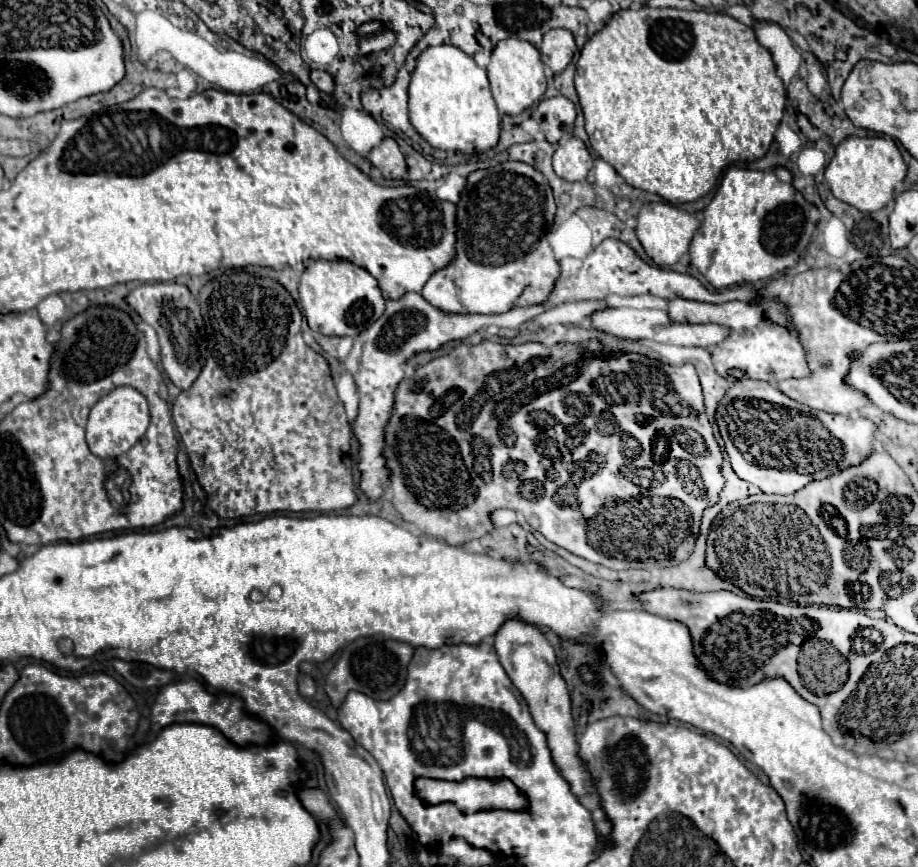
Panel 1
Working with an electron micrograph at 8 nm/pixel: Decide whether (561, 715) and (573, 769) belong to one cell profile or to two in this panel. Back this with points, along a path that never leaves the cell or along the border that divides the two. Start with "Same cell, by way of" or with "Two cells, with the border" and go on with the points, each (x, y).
Same cell, by way of (559, 744)

